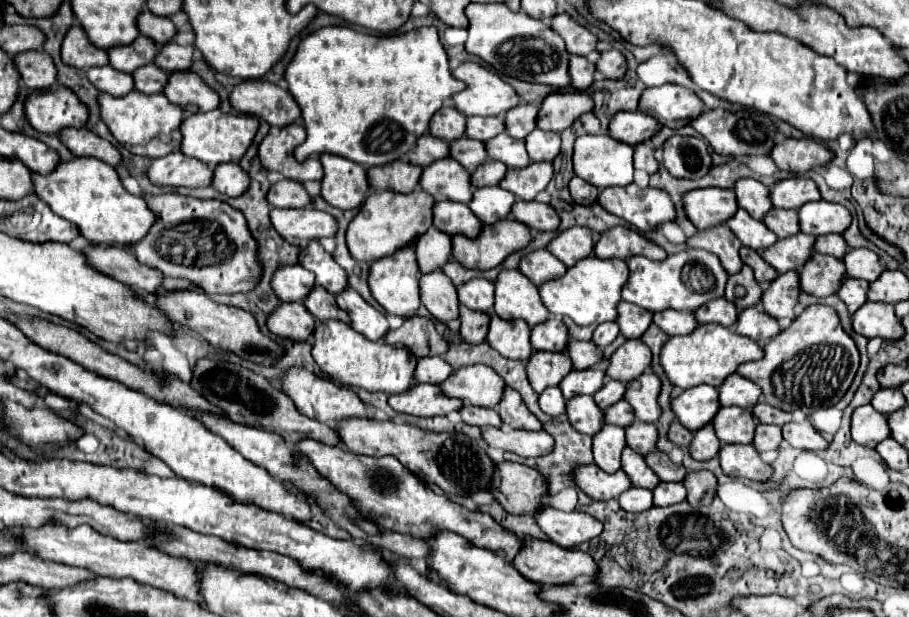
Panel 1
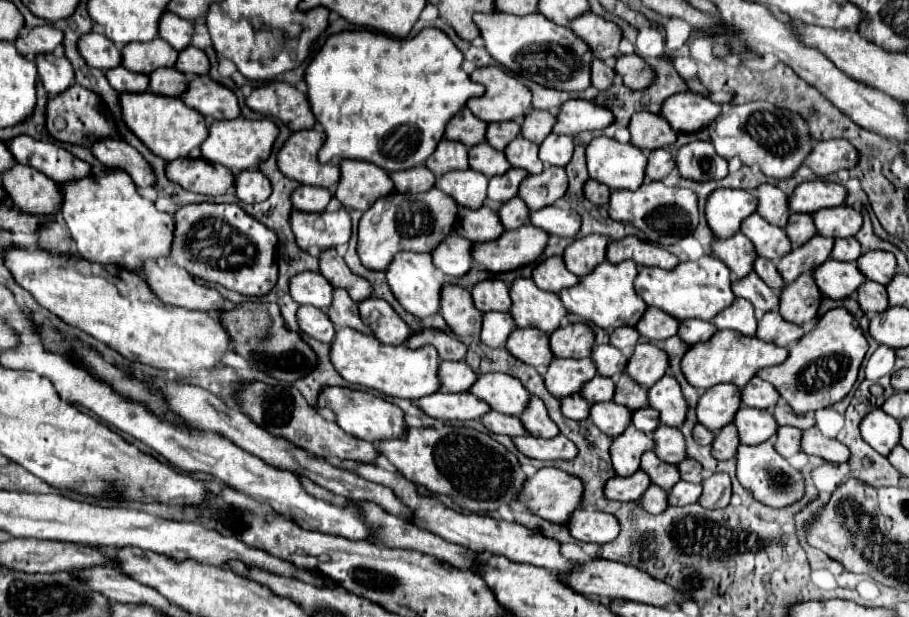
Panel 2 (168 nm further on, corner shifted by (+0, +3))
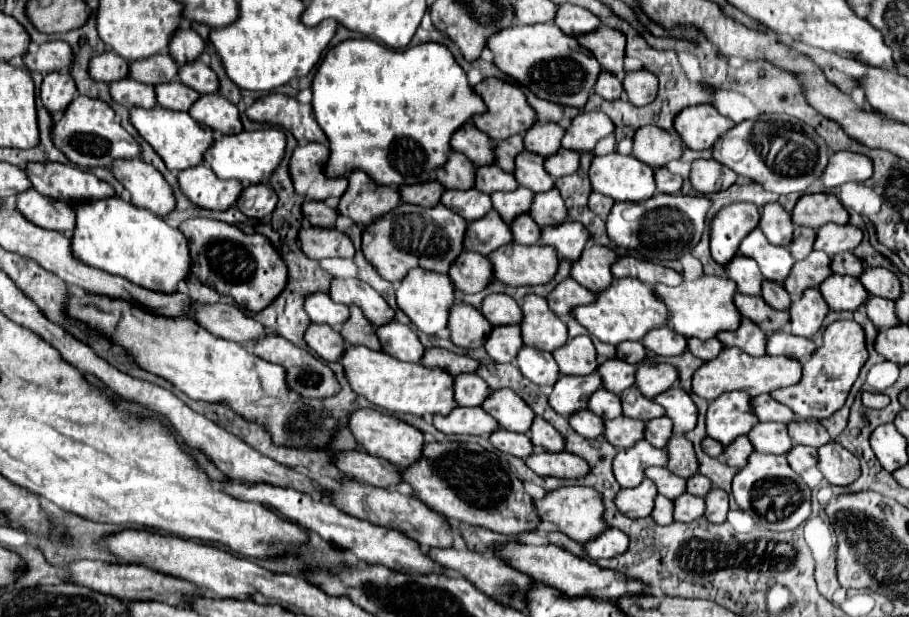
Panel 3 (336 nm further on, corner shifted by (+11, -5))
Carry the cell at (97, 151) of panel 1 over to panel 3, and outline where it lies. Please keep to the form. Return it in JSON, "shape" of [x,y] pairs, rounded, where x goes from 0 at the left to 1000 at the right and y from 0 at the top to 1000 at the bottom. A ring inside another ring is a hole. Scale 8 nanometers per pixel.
{"shape":[[[130,261],[123,280],[143,310],[147,332],[172,348],[187,348],[194,339],[194,319],[178,280],[167,267],[152,261]]]}

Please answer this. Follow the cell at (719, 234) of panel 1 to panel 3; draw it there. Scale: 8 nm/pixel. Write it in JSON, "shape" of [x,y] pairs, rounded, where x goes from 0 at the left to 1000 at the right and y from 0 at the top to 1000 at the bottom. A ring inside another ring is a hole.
{"shape":[[[810,413],[799,433],[796,433],[799,446],[803,446],[803,452],[810,455],[812,472],[818,478],[838,478],[838,459],[843,455],[834,426],[829,426],[823,417],[814,417]]]}

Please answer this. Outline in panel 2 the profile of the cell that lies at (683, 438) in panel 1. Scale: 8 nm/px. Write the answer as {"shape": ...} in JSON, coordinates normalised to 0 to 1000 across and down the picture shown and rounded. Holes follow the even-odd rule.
{"shape":[[[767,686],[765,692],[762,692],[762,712],[769,718],[769,721],[782,721],[782,715],[784,715],[784,702],[782,699],[778,699],[771,686]]]}

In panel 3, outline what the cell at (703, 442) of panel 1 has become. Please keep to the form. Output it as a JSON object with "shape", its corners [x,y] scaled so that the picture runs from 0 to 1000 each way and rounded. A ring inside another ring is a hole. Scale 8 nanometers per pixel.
{"shape":[[[816,705],[812,708],[812,715],[807,715],[807,721],[801,721],[794,734],[794,744],[803,754],[803,757],[810,757],[810,760],[816,760],[821,750],[823,750],[823,741],[825,734],[829,731],[823,705]]]}

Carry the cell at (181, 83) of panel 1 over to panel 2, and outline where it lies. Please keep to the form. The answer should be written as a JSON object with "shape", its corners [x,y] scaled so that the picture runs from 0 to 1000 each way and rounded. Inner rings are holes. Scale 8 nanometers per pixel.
{"shape":[[[215,122],[208,144],[199,154],[199,164],[210,177],[217,177],[226,193],[259,193],[263,190],[263,170],[256,147],[234,131],[230,122]]]}

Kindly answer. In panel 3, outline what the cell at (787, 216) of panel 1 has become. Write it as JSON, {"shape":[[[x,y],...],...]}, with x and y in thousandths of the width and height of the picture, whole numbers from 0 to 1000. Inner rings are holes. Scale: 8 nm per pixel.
{"shape":[[[876,368],[873,374],[873,394],[869,397],[869,410],[873,420],[887,420],[893,407],[893,397],[898,391],[898,374],[891,368]]]}

